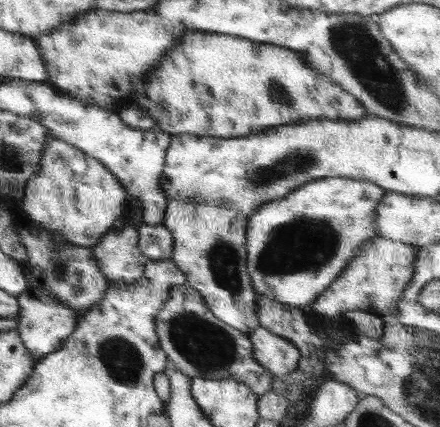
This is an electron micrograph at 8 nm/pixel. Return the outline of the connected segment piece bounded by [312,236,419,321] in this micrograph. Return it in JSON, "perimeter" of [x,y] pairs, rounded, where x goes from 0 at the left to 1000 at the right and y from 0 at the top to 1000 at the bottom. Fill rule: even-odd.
{"perimeter":[[[855,553],[830,571],[818,600],[800,604],[782,637],[773,642],[745,674],[709,707],[709,731],[727,745],[768,745],[786,728],[820,726],[861,735],[870,747],[889,752],[900,740],[900,712],[909,689],[918,689],[923,670],[941,651],[945,600],[952,581],[918,567],[898,567],[882,557]]]}

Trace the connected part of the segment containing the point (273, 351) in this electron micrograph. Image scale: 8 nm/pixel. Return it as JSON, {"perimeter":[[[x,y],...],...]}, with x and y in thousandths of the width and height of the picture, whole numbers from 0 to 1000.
{"perimeter":[[[591,763],[561,778],[561,789],[573,799],[577,841],[625,885],[641,885],[673,867],[682,822],[668,803]]]}

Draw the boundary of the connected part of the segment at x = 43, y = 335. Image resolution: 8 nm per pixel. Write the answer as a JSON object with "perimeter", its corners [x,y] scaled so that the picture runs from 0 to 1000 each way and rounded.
{"perimeter":[[[64,672],[50,689],[36,693],[45,714],[45,745],[39,752],[39,773],[50,806],[82,843],[93,841],[107,829],[136,820],[145,799],[173,768],[180,752],[177,733],[155,714],[136,710],[132,696],[95,677],[73,677]]]}

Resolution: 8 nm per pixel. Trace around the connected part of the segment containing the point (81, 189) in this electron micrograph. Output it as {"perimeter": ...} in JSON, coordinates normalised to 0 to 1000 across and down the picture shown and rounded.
{"perimeter":[[[114,319],[82,412],[61,426],[50,492],[73,522],[114,548],[143,553],[168,574],[211,578],[257,536],[289,471],[291,454],[275,426],[223,372]]]}

